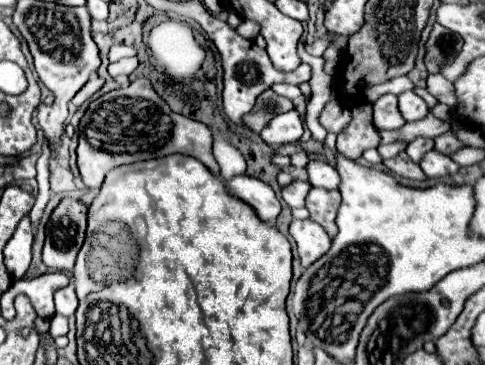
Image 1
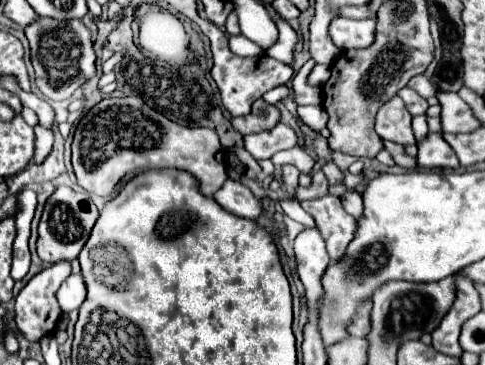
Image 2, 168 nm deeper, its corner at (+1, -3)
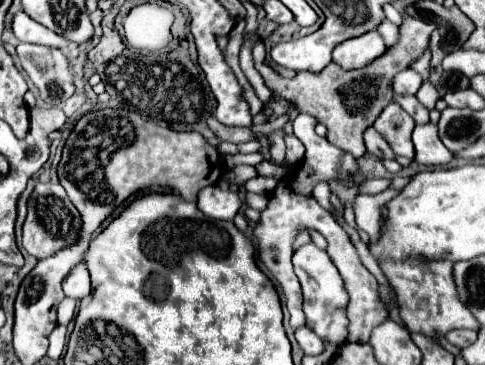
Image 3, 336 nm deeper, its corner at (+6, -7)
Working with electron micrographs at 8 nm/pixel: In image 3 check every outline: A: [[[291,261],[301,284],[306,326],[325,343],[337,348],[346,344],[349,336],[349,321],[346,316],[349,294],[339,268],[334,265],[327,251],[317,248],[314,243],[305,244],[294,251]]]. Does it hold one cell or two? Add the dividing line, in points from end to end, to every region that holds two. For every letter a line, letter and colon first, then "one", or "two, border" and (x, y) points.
A: one

